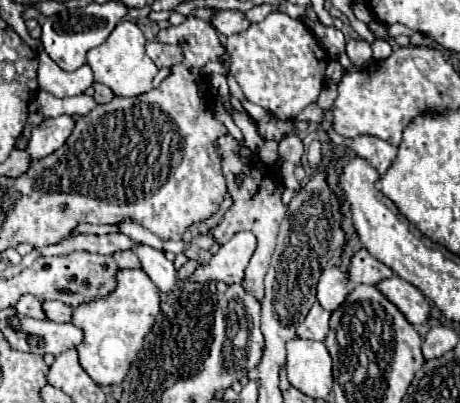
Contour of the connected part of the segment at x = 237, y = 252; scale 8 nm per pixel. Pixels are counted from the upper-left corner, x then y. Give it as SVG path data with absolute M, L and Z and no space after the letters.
M237 232L227 244L223 244L211 256L209 262L197 266L195 272L189 276L189 280L199 282L199 284L241 282L255 246L257 246L257 240L251 232Z

